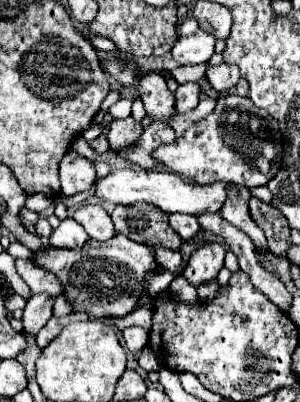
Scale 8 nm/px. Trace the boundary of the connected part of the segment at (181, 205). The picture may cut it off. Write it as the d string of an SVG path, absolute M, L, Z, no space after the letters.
M116 170L108 176L94 182L94 196L112 204L136 204L136 202L148 202L152 206L158 206L166 212L184 212L184 214L200 214L204 210L218 212L222 204L226 202L226 182L218 182L212 186L200 186L200 184L188 184L174 172L150 172L150 170Z

